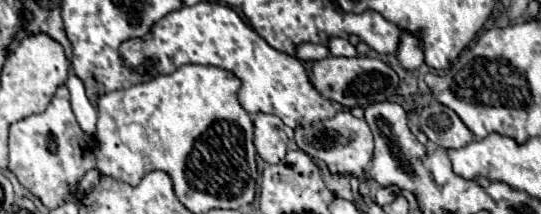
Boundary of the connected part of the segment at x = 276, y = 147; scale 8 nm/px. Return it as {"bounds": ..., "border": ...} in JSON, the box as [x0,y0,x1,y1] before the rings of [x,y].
{"bounds":[253,114,287,164],"border":[[[255,114],[253,118],[253,126],[255,126],[255,148],[259,152],[259,156],[269,162],[269,164],[277,164],[279,160],[283,160],[285,150],[287,150],[287,134],[285,134],[285,124],[273,116],[273,114]]]}

